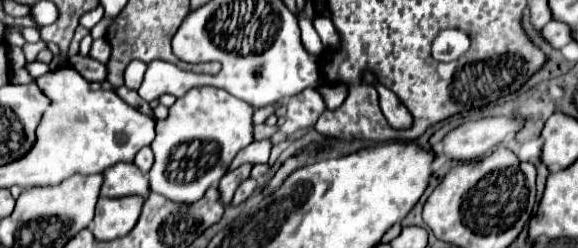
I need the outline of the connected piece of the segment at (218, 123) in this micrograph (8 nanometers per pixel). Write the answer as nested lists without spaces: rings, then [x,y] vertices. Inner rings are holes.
[[[194,87],[184,97],[176,99],[170,107],[170,115],[164,121],[156,121],[156,139],[152,141],[154,165],[148,173],[150,191],[160,193],[162,197],[176,203],[194,203],[198,201],[208,187],[216,185],[226,169],[230,167],[234,155],[254,141],[254,123],[252,123],[254,107],[226,93],[224,89],[214,87]]]

